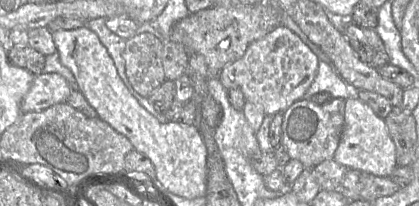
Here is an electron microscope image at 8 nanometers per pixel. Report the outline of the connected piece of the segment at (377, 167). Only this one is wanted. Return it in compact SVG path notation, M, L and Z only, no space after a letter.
M358 97L345 101L344 127L333 159L348 170L368 172L375 177L390 177L393 170L398 167L395 144L384 119Z

